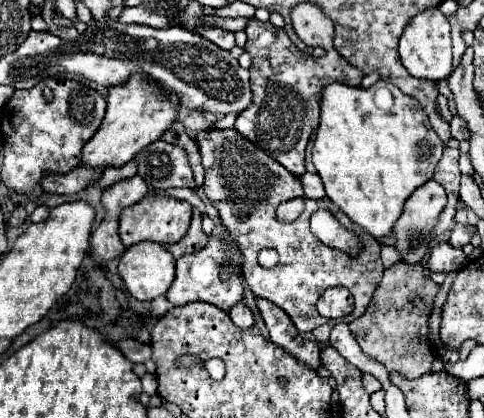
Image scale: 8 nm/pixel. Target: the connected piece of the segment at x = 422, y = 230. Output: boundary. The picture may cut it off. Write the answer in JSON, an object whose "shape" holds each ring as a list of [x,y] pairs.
{"shape":[[[432,179],[410,195],[404,213],[394,225],[396,247],[402,253],[402,261],[414,263],[424,259],[430,243],[430,231],[434,229],[444,205],[446,191]]]}

